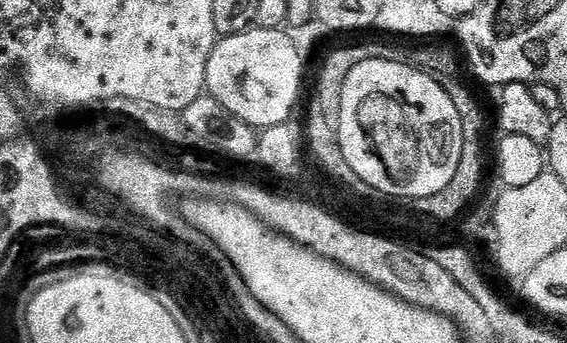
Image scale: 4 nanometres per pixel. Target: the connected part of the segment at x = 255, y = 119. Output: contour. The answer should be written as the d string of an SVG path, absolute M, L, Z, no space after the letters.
M250 28L241 34L233 34L229 38L221 38L216 48L207 60L207 76L205 88L227 112L231 112L239 120L243 120L254 128L268 128L271 126L284 127L285 121L293 114L297 106L297 97L301 94L301 58L302 51L298 50L296 41L285 35L284 29L259 30Z

